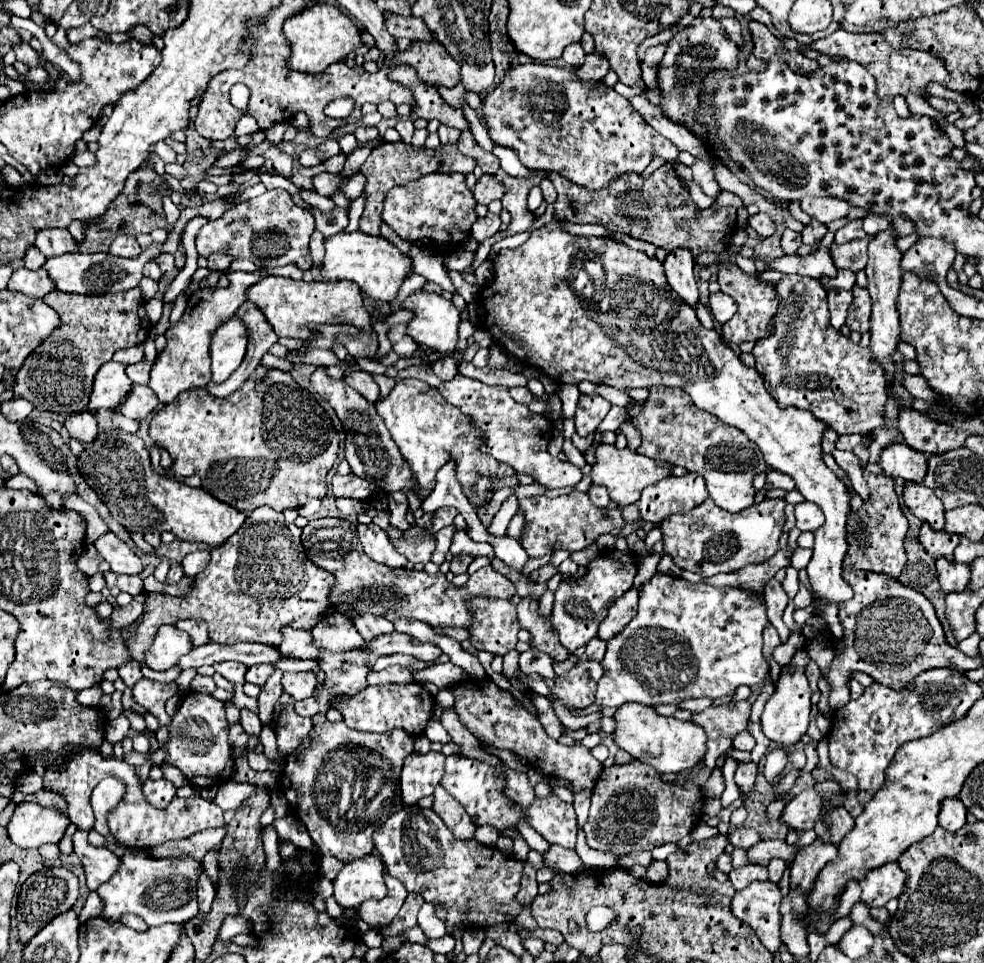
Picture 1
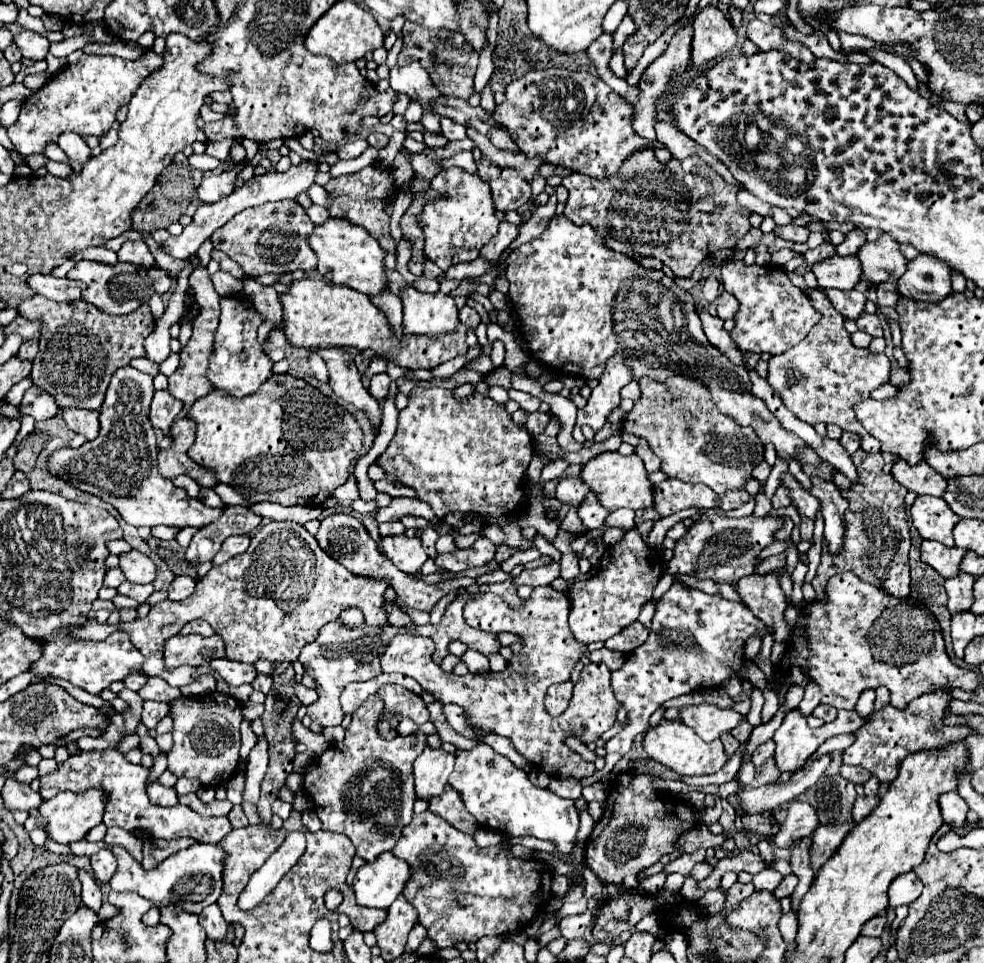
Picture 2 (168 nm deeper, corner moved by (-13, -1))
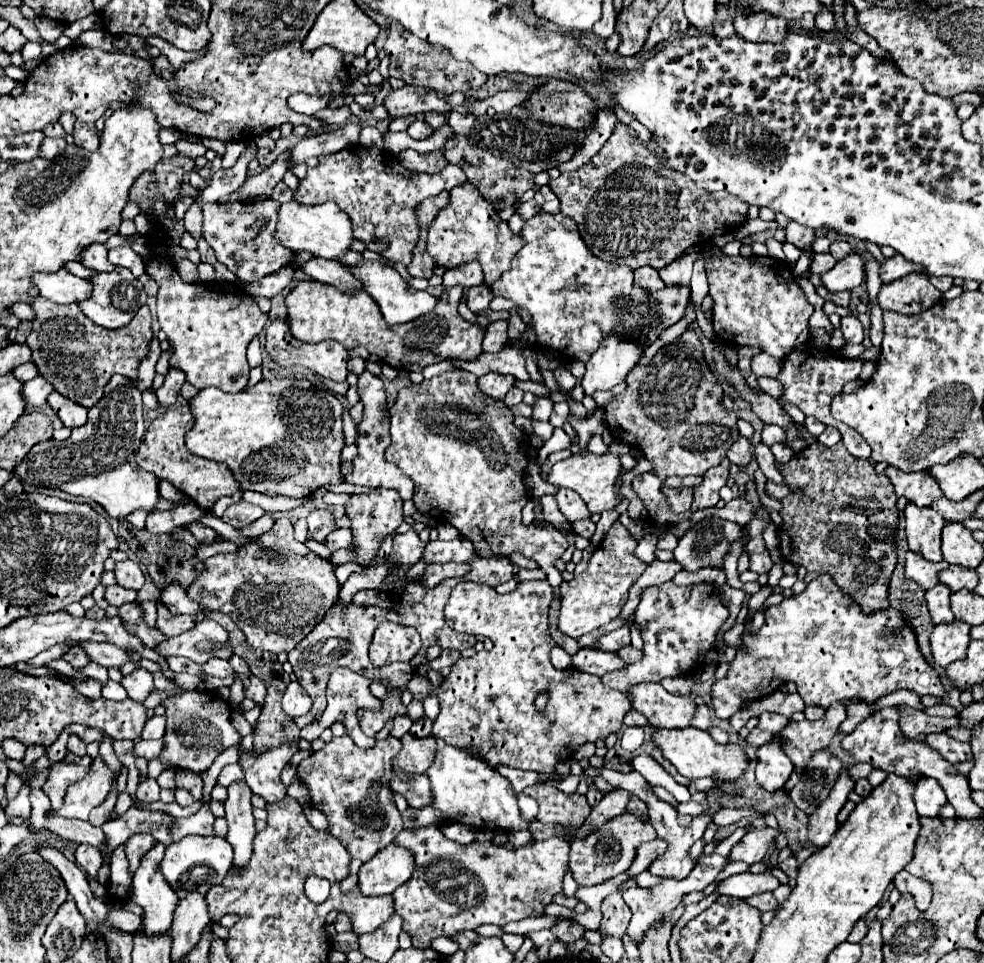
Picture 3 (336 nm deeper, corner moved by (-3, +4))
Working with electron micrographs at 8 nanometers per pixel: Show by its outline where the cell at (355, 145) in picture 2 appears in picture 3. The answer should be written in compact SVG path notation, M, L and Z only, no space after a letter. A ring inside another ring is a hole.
M356 147L352 149L342 149L340 153L330 153L324 157L318 157L318 165L314 169L308 169L306 177L298 183L294 191L294 201L304 203L304 205L316 205L316 203L326 203L334 201L352 221L354 229L354 239L364 241L366 249L382 255L390 263L402 263L408 265L412 261L412 251L416 247L420 227L416 221L416 207L432 195L438 195L440 191L450 191L456 185L462 185L466 181L466 175L460 167L456 165L446 165L440 169L440 173L412 173L400 165L400 161L388 153L386 149L378 147Z

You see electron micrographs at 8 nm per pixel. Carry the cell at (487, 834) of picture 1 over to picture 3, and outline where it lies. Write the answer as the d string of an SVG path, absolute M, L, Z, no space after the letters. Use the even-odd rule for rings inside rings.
M448 823L448 825L442 825L440 827L442 833L452 839L452 841L458 841L458 843L472 843L474 841L474 831L468 829L466 825L460 825L460 823Z

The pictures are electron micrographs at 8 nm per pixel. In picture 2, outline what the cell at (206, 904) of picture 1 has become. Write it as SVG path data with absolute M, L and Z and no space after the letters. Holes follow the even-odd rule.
M216 904L208 906L202 914L200 914L200 924L206 930L208 938L224 938L226 936L226 920L222 918L222 912L218 910Z

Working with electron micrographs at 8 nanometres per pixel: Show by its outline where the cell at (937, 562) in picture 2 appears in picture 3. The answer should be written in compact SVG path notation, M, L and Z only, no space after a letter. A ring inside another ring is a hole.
M908 551L906 563L904 563L904 579L914 581L914 583L920 585L920 589L928 591L938 583L938 571L942 571L946 567L948 567L946 561L932 563L932 561L926 561L920 555Z

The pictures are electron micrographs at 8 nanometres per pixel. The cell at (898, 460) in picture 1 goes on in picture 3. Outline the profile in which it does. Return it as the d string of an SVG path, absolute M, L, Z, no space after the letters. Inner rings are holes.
M888 467L886 475L894 485L896 497L906 497L910 503L916 503L916 507L930 507L936 499L942 497L934 477L930 477L926 471L904 473L896 467Z

